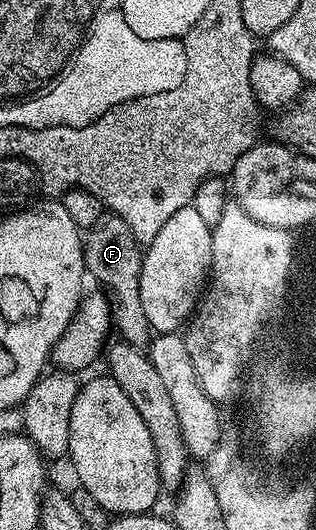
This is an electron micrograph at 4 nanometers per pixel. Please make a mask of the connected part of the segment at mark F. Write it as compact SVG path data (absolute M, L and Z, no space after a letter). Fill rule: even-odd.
M113 216L103 217L102 221L95 226L89 227L88 233L84 238L82 254L86 258L86 269L89 277L95 278L99 282L101 289L105 291L110 299L110 314L113 325L118 330L123 341L136 347L138 350L146 350L149 347L152 331L148 324L148 316L144 316L144 308L140 301L140 268L142 267L143 247L132 236L128 224L124 224L122 218Z

